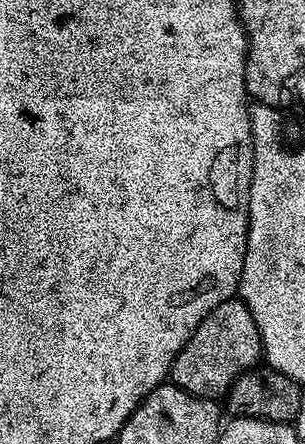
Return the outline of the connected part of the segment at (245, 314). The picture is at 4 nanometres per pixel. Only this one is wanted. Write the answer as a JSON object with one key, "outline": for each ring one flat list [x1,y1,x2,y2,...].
{"outline":[[239,297,228,298,198,324,182,352,178,352,170,378,194,396,216,400,227,395,237,376,253,369,261,358,258,324,254,324,250,308]]}

